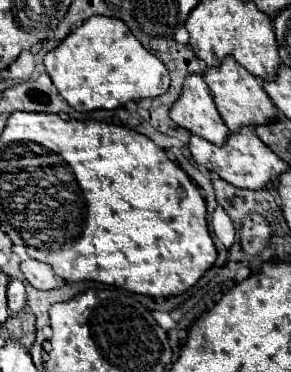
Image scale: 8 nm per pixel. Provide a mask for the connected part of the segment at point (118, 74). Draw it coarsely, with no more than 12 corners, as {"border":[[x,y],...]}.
{"border":[[88,18],[44,66],[78,112],[162,96],[166,66],[122,20]]}

